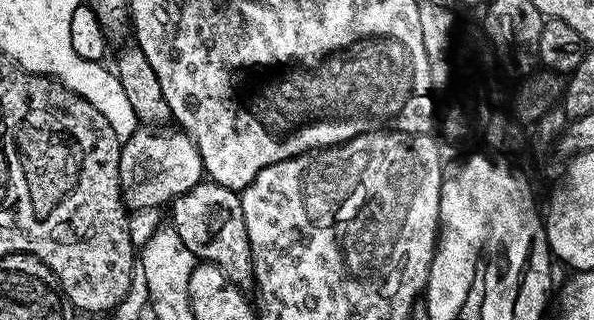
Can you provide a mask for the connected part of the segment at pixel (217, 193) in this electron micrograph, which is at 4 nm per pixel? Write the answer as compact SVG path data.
M202 180L195 188L173 199L171 209L171 225L194 258L215 264L236 286L248 288L254 285L253 253L238 191L212 180Z

